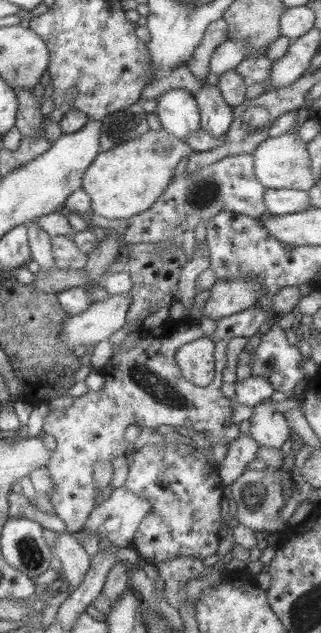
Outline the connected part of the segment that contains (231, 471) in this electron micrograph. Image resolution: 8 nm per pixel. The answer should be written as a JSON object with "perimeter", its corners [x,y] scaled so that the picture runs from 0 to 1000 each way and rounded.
{"perimeter":[[[745,684],[726,697],[713,697],[704,703],[704,722],[676,738],[695,769],[720,768],[726,760],[748,754],[757,744],[766,744],[773,731],[798,725],[807,706],[801,697],[760,684]]]}

